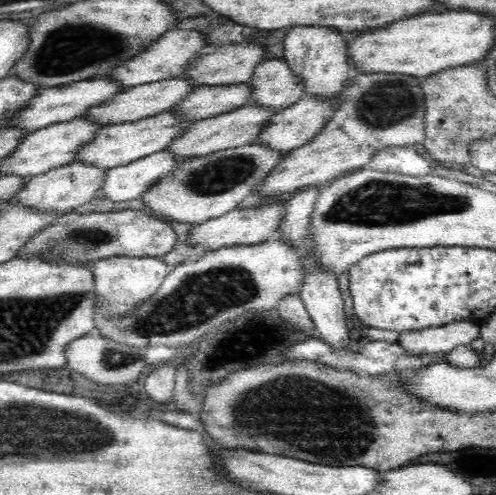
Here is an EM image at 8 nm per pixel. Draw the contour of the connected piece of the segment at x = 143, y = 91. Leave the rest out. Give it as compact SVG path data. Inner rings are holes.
M183 76L181 78L136 85L136 87L127 88L123 92L116 94L107 102L93 105L81 117L84 120L90 120L90 122L106 126L139 121L143 118L170 111L174 104L178 104L178 101L185 98L194 88L196 88L196 85L193 85L191 81L187 81Z

